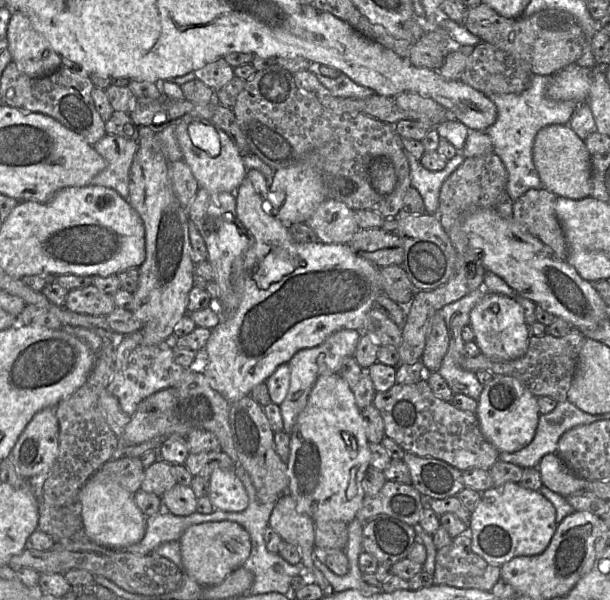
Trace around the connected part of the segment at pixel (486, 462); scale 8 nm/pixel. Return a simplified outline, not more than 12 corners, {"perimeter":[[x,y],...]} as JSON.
{"perimeter":[[425,377],[376,392],[385,436],[460,471],[500,452]]}

